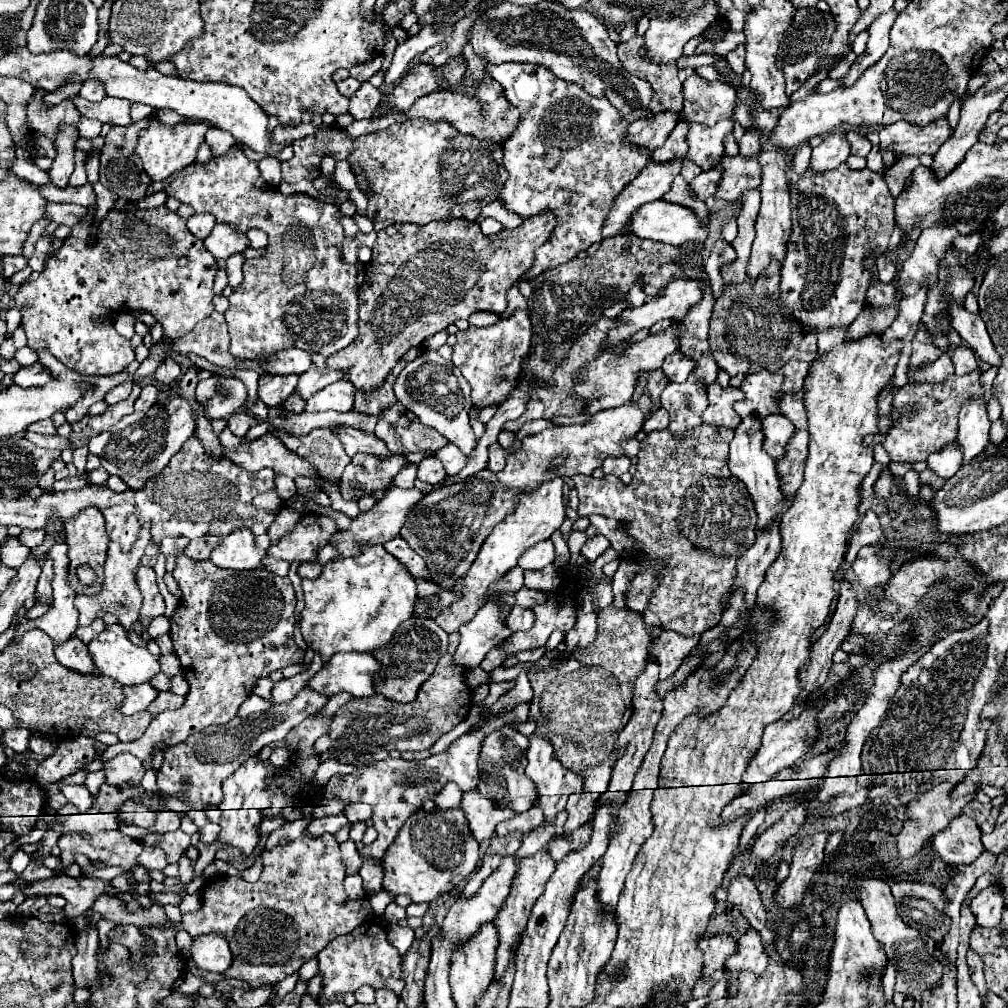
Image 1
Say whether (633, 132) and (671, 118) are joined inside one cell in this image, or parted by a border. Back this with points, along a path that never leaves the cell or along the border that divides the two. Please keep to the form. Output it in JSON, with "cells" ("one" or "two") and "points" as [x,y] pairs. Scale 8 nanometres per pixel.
{"cells":"one","points":[[637,127]]}

